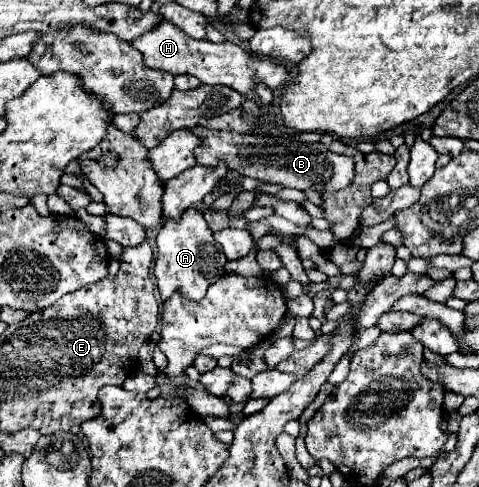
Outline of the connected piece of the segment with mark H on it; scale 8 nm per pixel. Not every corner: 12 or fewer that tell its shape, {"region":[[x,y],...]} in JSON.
{"region":[[167,20],[133,46],[149,68],[241,94],[287,86],[281,62]]}

